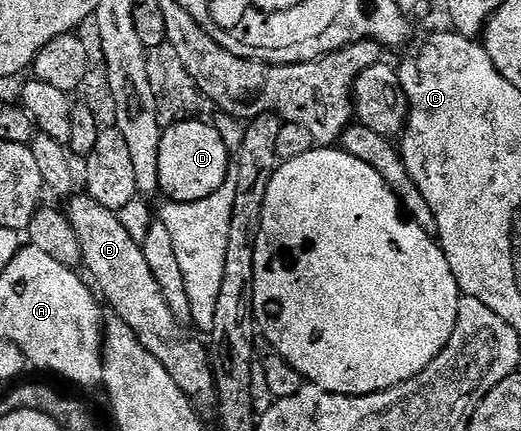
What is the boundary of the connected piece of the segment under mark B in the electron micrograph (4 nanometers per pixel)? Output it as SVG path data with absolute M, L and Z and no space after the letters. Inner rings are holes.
M86 192L76 193L66 203L65 213L69 224L73 224L73 232L77 232L77 240L81 240L83 266L91 273L90 281L97 287L109 310L111 305L110 313L133 328L137 340L145 344L147 351L157 356L161 364L165 364L165 372L177 380L177 388L181 388L181 392L185 392L192 400L200 398L203 402L212 401L215 377L211 371L208 347L190 338L179 327L182 326L180 319L169 310L169 304L165 304L165 296L161 294L153 272L149 272L142 245L129 236L118 213L105 208L105 204L97 204L97 200L93 200Z

